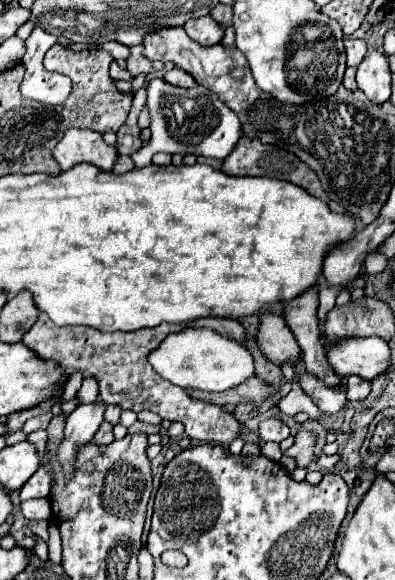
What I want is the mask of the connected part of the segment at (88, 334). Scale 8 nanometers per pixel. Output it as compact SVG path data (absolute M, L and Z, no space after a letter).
M40 312L36 324L26 332L22 342L28 348L32 348L40 358L56 360L66 370L66 378L74 370L80 370L84 376L96 376L98 384L100 384L100 396L106 404L118 404L118 406L134 410L134 412L152 410L152 412L160 414L166 420L180 420L186 428L188 438L196 438L200 442L212 442L212 444L230 444L234 438L240 436L240 430L242 430L240 424L236 422L236 418L230 412L222 410L216 404L208 404L208 402L202 402L202 400L192 400L186 394L186 390L182 390L178 386L172 386L168 380L158 376L152 370L152 366L148 364L146 356L164 340L164 336L170 334L170 332L180 332L182 328L184 328L184 324L182 326L160 324L158 328L142 328L138 332L108 332L108 334L104 334L104 332L98 332L94 328L58 328L44 312Z

